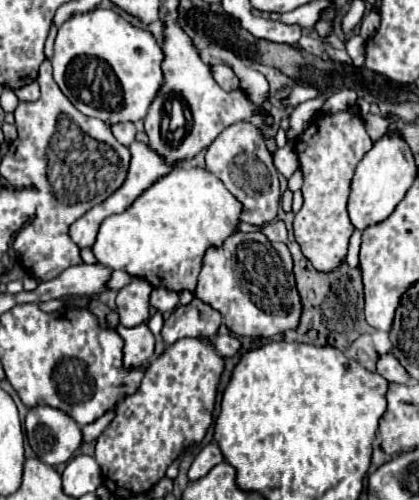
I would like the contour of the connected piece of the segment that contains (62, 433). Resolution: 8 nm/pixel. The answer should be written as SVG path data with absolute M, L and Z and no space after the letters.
M35 406L25 418L27 440L37 458L55 466L73 458L81 446L81 428L65 412L51 406Z

